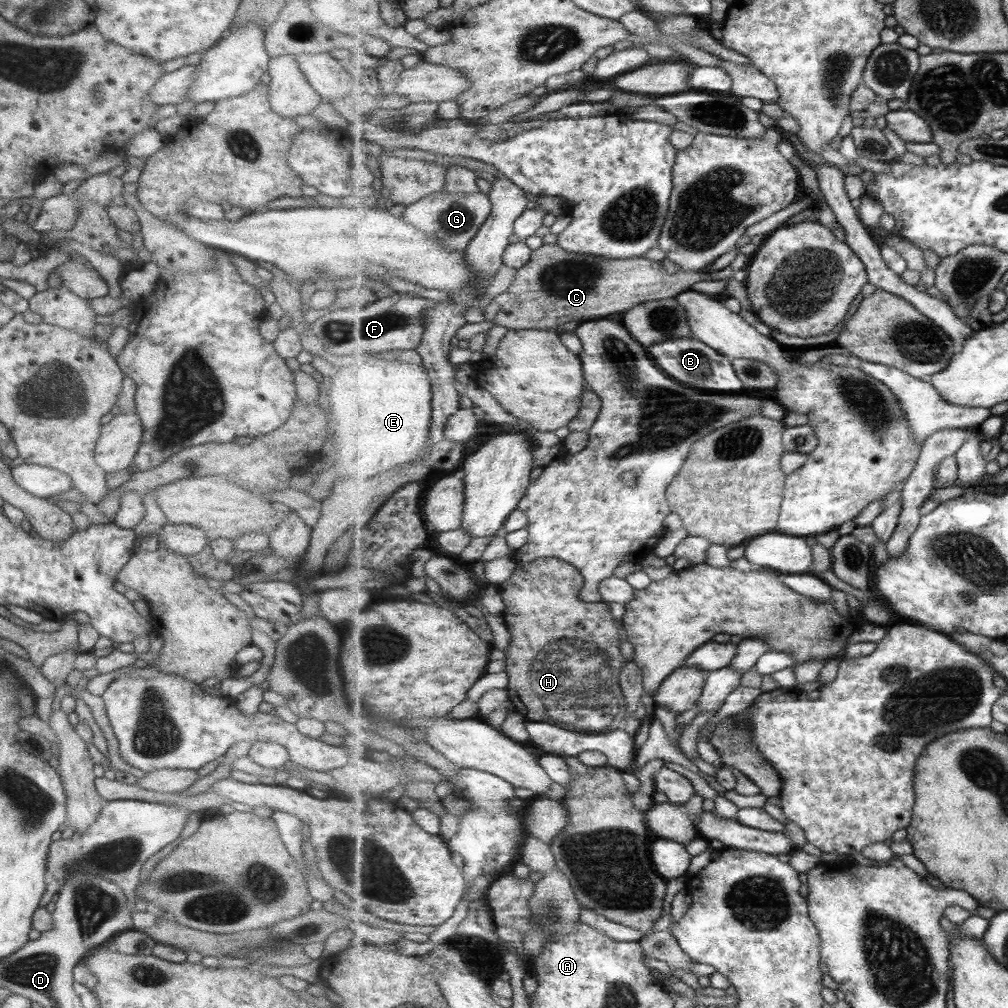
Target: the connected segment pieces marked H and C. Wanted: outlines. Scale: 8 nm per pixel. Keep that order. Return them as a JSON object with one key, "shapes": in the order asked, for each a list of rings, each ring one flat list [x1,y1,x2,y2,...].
{"shapes":[[[546,557,527,566,518,566,514,576,498,587,505,606,502,617,511,634,505,658,505,671,510,676,506,690,515,712,529,721,550,722,565,730,583,734,608,733,625,728,629,716,620,683,620,672,629,662,621,648,626,629,617,624,609,603,584,602,580,598,583,586,585,579,575,566]],[[556,242,532,251,531,260,517,269,507,293,510,296,493,324,509,330,549,330,573,321,605,319,609,314,624,312,644,302,676,298,701,280,714,280,708,271,680,269,669,274,662,261,644,257,614,259,592,254,574,253]]]}

